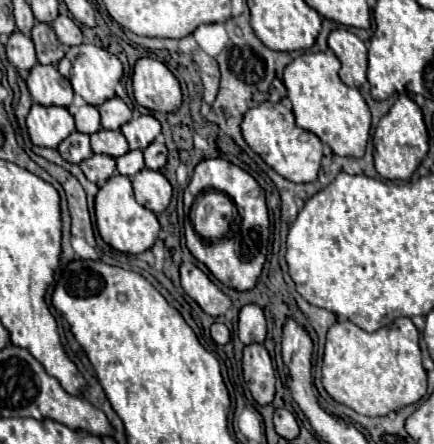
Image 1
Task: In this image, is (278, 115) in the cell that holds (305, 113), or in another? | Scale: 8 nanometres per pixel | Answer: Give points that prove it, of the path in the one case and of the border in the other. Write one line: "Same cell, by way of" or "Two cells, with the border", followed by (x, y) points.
Two cells, with the border (289, 106), (294, 112), (298, 127), (311, 131), (324, 144)

